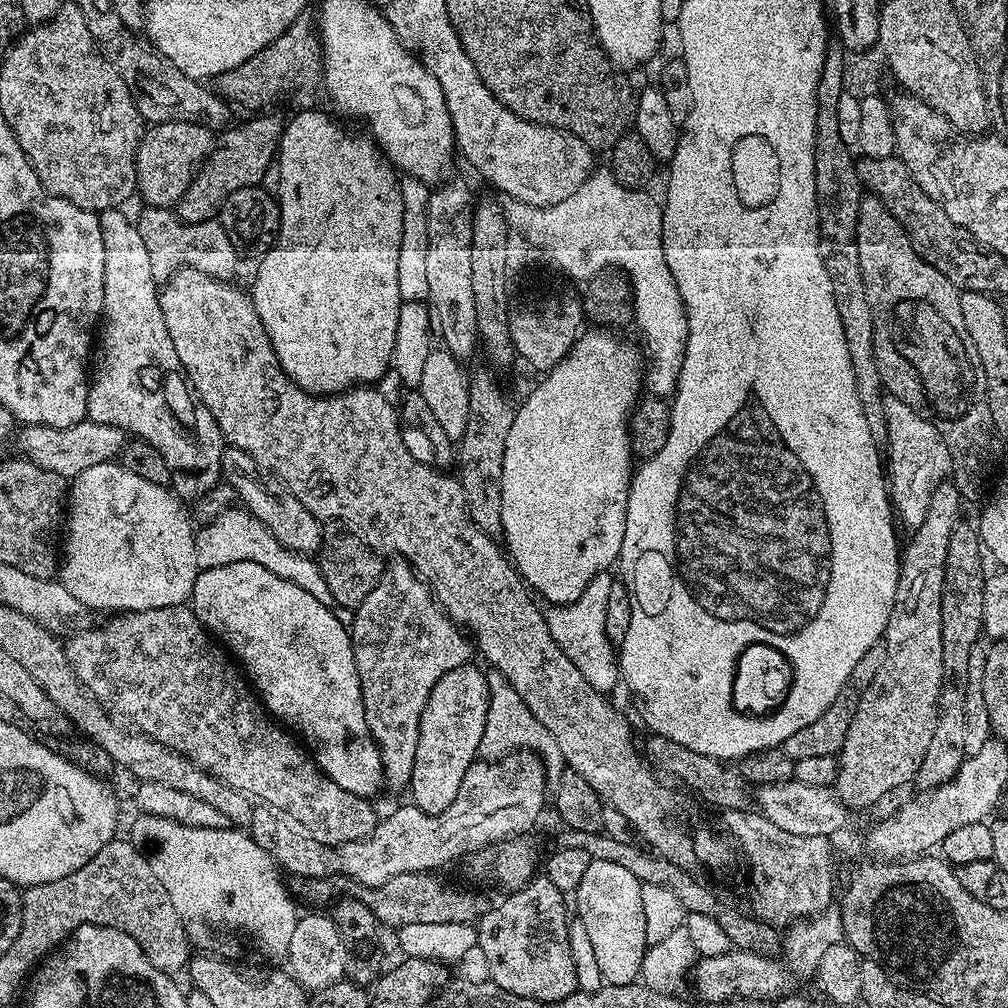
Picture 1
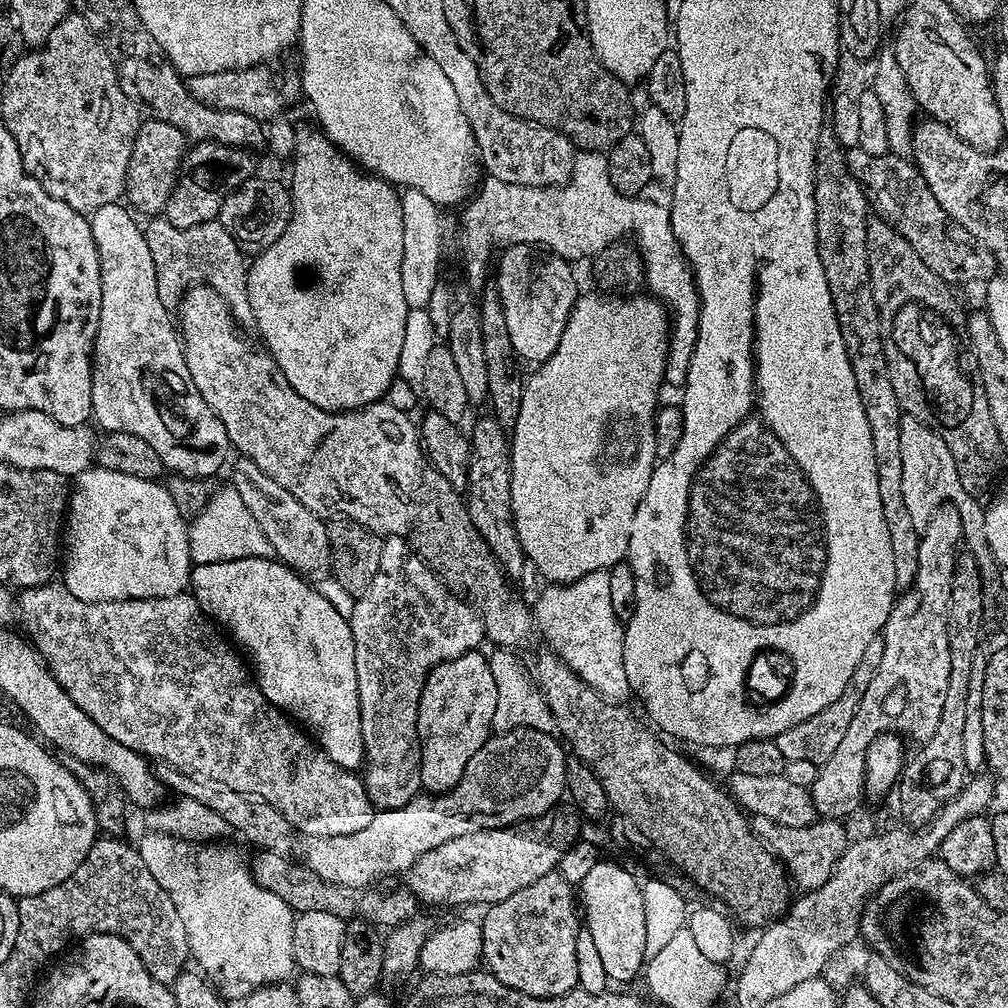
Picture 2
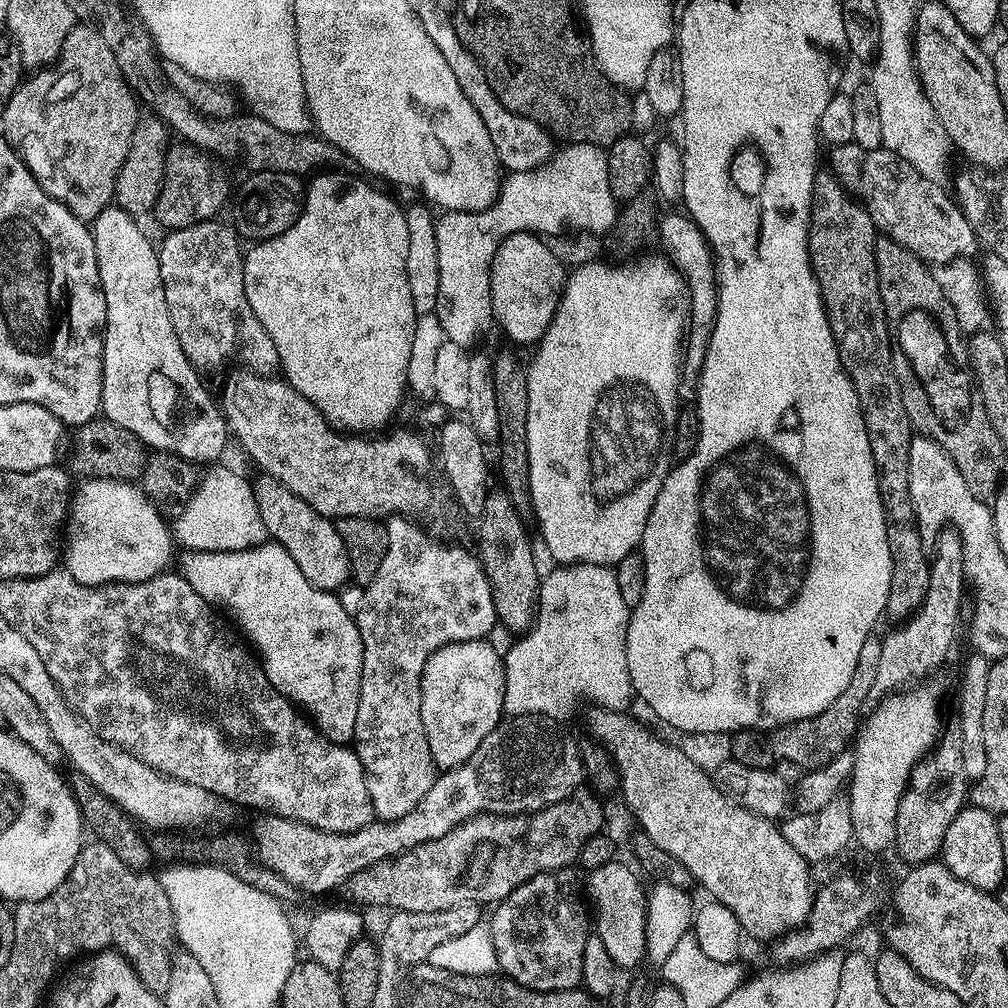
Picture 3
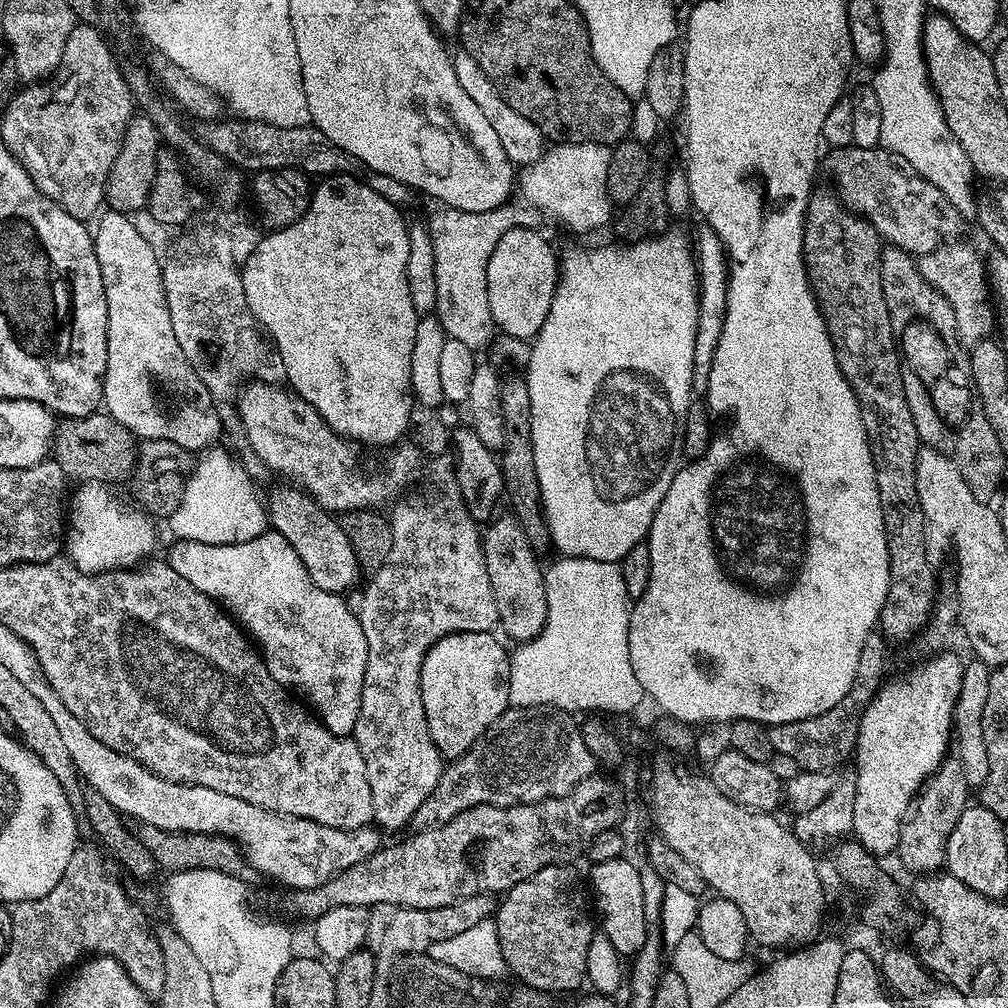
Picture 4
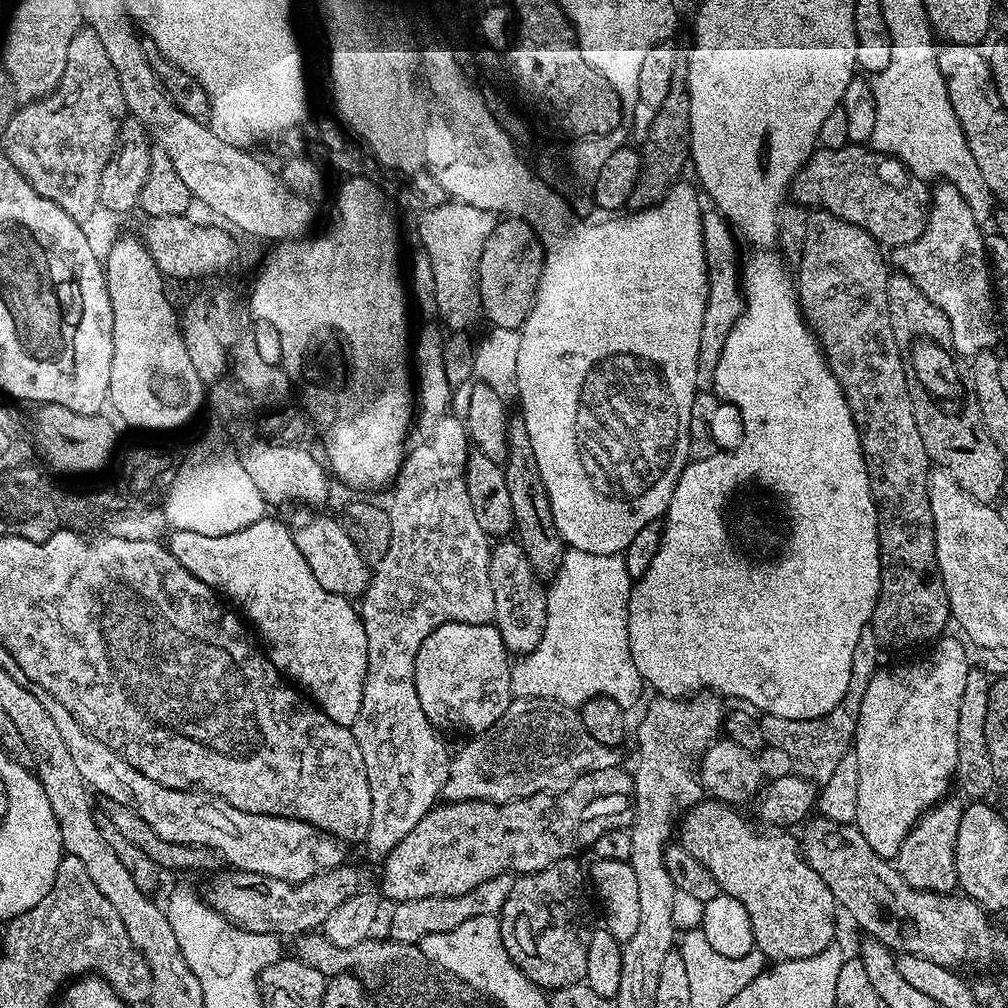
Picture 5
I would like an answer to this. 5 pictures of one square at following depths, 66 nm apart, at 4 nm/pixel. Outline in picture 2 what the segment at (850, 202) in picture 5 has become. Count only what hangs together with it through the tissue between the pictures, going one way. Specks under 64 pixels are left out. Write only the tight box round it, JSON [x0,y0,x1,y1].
[844,147,997,286]

